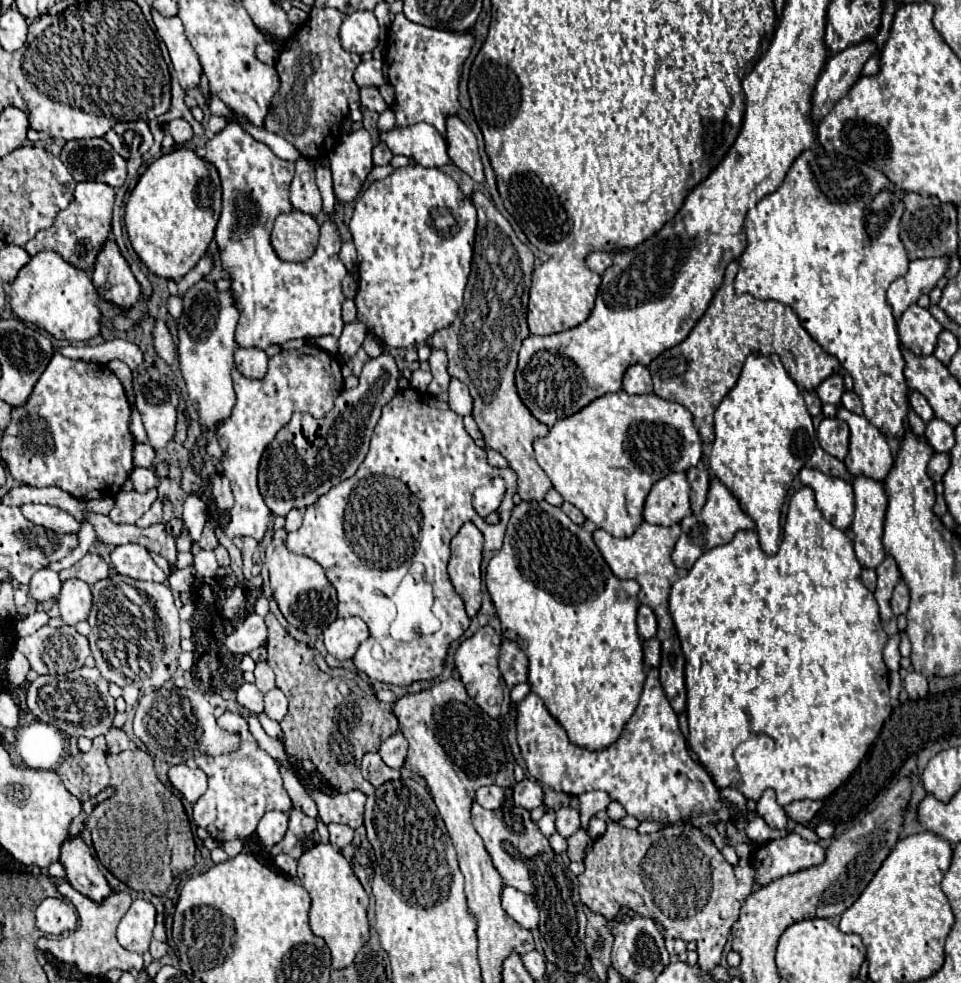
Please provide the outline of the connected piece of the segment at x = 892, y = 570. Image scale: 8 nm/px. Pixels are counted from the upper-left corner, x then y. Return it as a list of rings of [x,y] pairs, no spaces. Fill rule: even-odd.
[[[888,555],[882,561],[882,565],[876,569],[876,573],[878,573],[878,583],[876,583],[874,597],[876,597],[878,607],[880,607],[880,619],[890,621],[894,617],[892,609],[890,609],[890,597],[892,597],[896,581],[900,579],[900,571],[896,567],[896,561]]]

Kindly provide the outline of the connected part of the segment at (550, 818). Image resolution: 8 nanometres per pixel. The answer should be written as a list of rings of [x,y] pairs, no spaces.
[[[546,813],[538,823],[538,829],[544,837],[550,837],[552,833],[556,833],[556,827],[554,827],[554,813]]]

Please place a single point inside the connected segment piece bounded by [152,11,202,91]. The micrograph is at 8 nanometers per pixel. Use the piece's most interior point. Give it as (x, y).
(185, 60)

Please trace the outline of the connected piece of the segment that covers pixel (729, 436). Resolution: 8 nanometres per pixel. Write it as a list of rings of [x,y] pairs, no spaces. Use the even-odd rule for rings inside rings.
[[[752,353],[746,357],[742,373],[730,393],[720,401],[714,413],[716,439],[710,453],[710,471],[720,483],[738,499],[742,511],[756,523],[756,533],[760,539],[760,549],[766,555],[778,551],[780,539],[780,511],[786,501],[792,479],[806,465],[816,447],[816,431],[812,427],[812,417],[804,405],[804,397],[788,371],[784,369],[778,355],[760,355]]]

